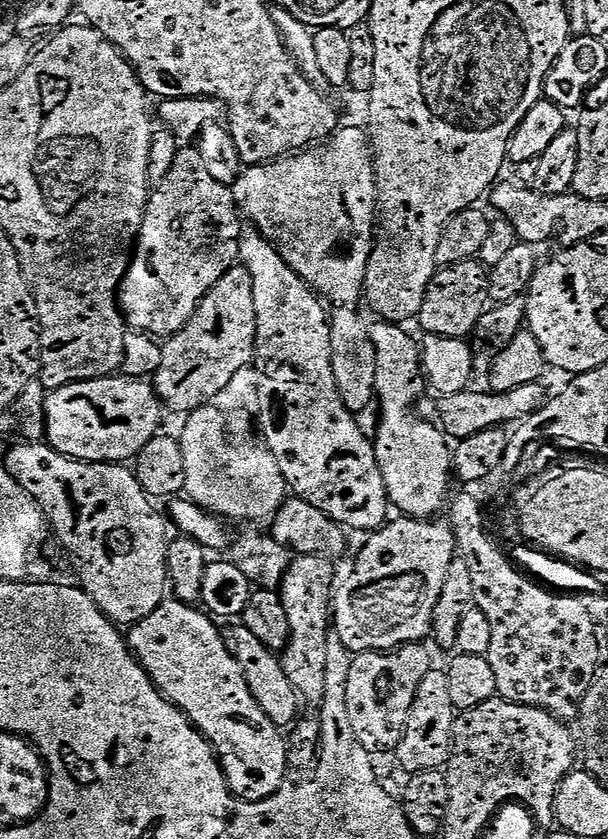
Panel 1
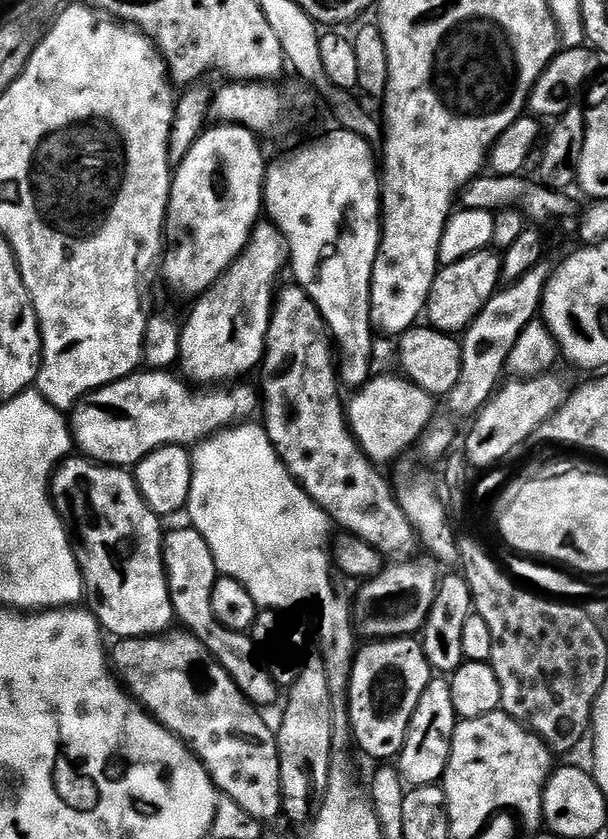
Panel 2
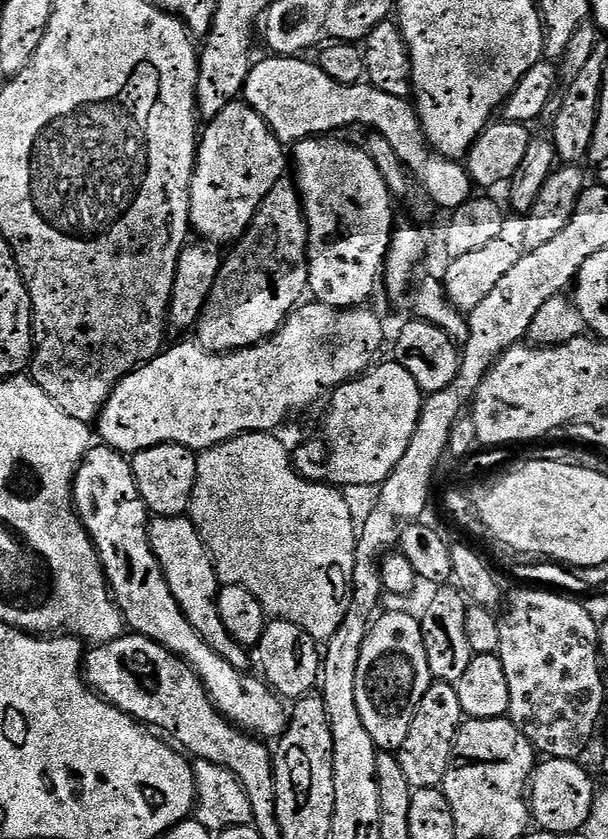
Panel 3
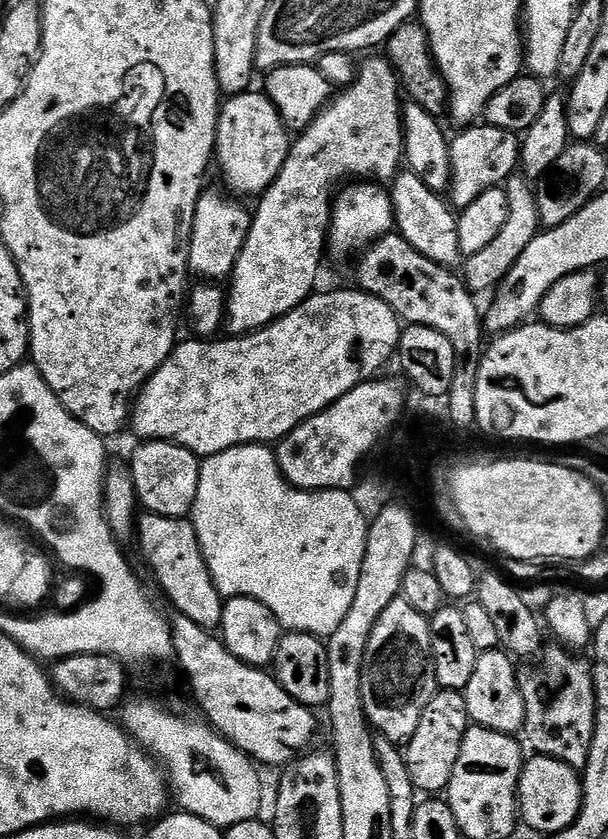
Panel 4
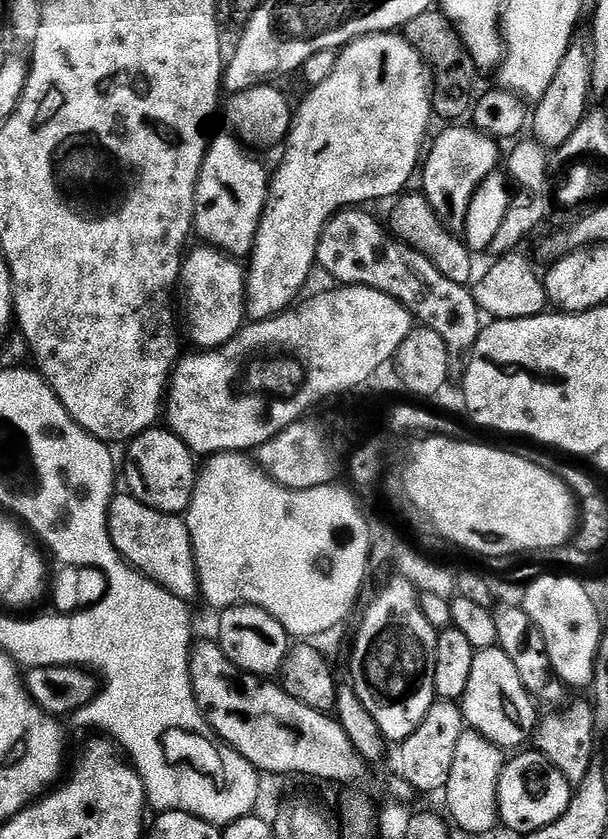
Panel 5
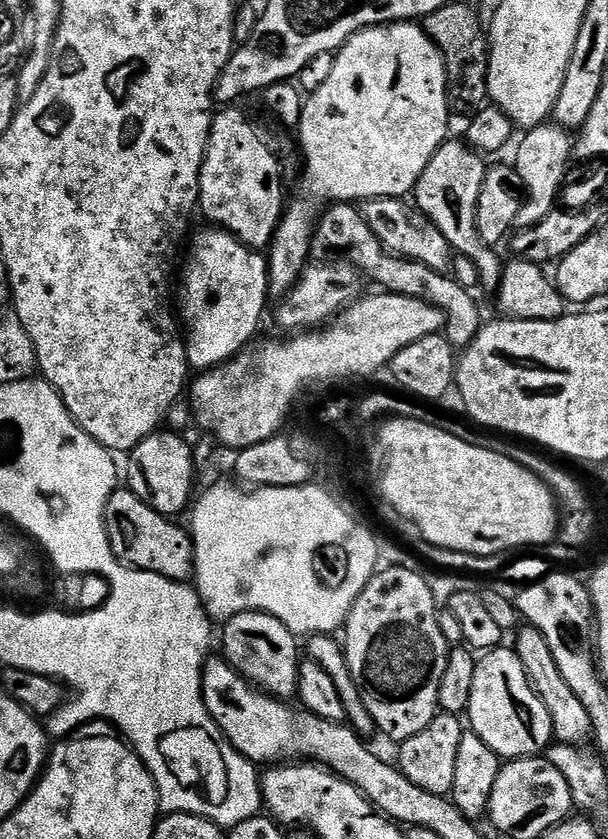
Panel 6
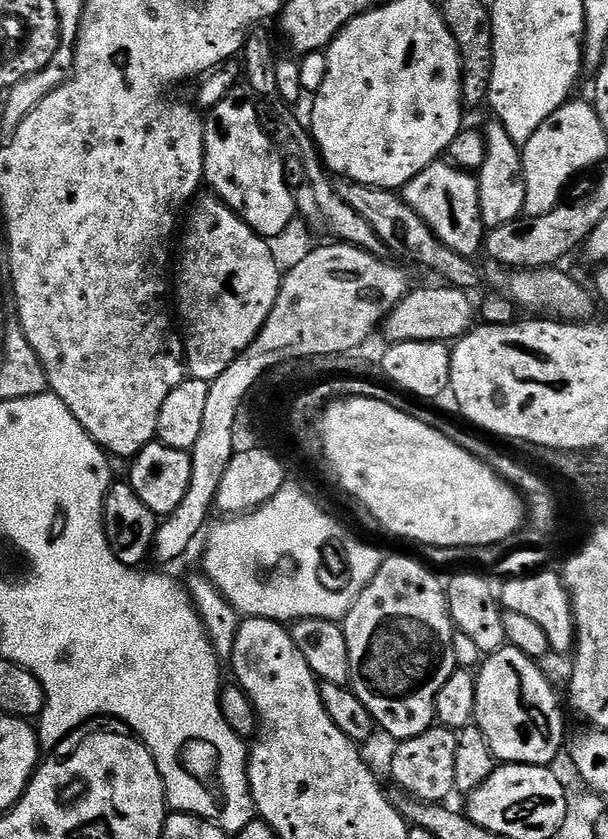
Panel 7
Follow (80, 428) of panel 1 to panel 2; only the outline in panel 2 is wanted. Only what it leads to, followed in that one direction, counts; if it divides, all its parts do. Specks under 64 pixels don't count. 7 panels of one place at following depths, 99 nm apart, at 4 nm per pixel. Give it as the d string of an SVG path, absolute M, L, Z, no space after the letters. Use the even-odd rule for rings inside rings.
M137 370L132 373L131 376L127 376L126 378L122 378L121 380L114 381L113 384L110 384L110 390L114 390L114 396L122 396L124 398L124 402L122 404L126 404L126 412L122 414L122 412L116 412L116 414L112 414L112 412L102 412L102 410L86 410L84 414L80 414L78 418L70 418L70 427L72 430L72 439L74 441L75 447L77 449L80 448L85 457L91 458L102 464L114 464L117 466L135 466L139 464L142 458L146 458L153 452L154 450L158 450L159 448L165 448L167 444L179 444L181 446L192 446L197 442L209 437L213 432L219 432L221 430L227 429L229 426L235 425L237 422L243 421L245 418L251 417L248 416L252 411L257 411L258 408L258 392L256 392L252 388L232 388L227 392L227 387L224 386L212 386L207 390L200 390L204 392L195 392L193 385L191 383L185 382L179 375L171 376L173 373L168 370Z

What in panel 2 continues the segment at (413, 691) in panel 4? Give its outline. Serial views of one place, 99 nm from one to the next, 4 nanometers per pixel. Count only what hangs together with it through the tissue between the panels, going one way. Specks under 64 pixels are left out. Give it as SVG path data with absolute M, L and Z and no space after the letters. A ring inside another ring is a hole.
M400 634L395 638L380 638L359 649L352 661L352 677L348 683L348 714L352 718L355 739L360 739L364 752L376 762L388 762L399 757L404 748L418 698L434 679L434 669L428 663L424 645L419 639Z

